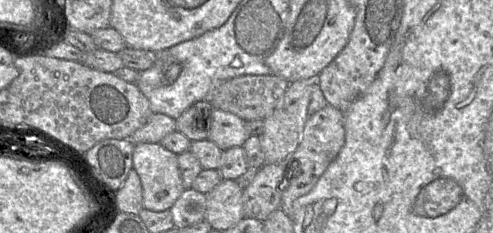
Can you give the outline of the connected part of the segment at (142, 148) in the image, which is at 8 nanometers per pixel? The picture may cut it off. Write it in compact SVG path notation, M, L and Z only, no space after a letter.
M140 143L134 146L132 163L142 186L143 208L154 212L170 210L184 191L178 155L160 143Z

